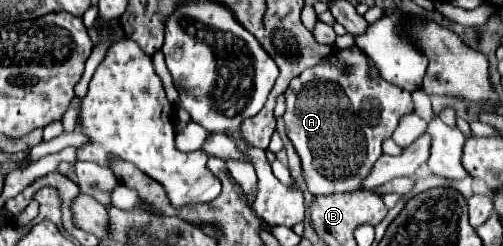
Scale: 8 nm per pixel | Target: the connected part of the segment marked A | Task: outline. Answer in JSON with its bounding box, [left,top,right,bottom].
[285,46,413,196]

